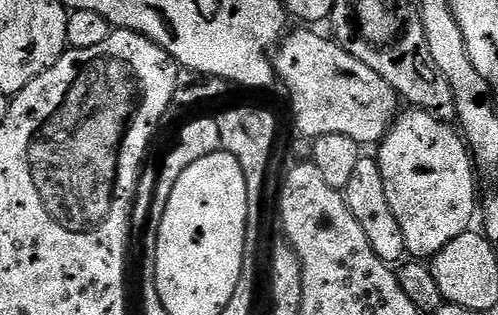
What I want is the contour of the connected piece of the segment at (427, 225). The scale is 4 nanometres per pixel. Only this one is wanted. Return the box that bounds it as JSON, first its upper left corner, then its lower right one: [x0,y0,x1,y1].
[378,107,478,259]

